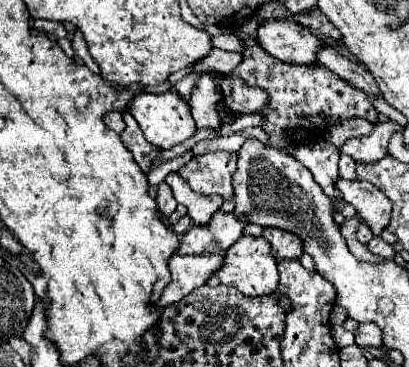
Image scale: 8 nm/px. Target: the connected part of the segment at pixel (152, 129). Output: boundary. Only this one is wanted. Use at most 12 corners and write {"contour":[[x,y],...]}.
{"contour":[[174,89],[128,103],[146,141],[160,149],[196,131],[190,105]]}

